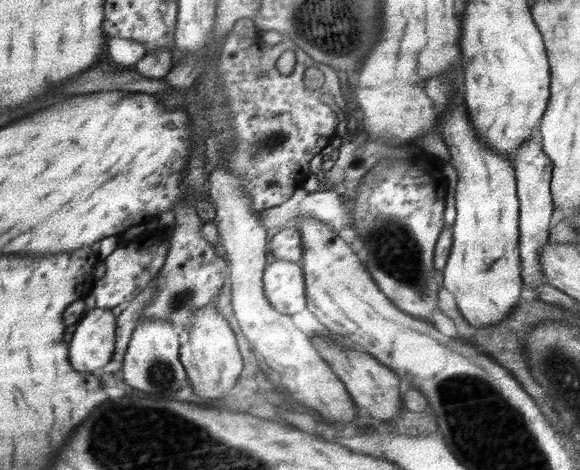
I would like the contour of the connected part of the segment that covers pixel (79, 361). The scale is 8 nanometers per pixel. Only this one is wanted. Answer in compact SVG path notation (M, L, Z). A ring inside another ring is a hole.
M110 309L87 310L70 336L70 363L78 372L106 366L116 351L117 318Z

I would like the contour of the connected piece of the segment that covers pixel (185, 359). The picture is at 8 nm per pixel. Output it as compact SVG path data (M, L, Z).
M208 303L196 310L193 316L188 342L179 347L180 362L185 368L188 382L200 399L228 396L233 393L233 388L239 388L237 380L243 371L236 335L215 304Z

